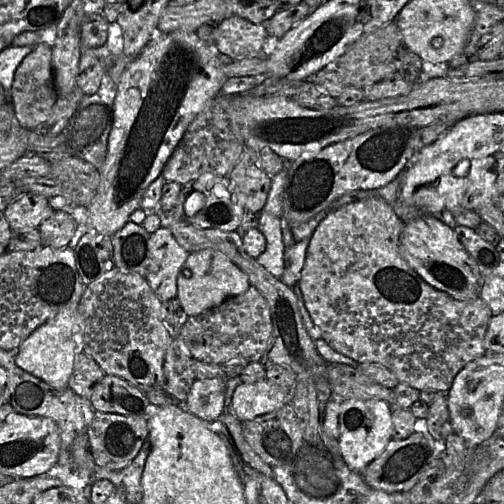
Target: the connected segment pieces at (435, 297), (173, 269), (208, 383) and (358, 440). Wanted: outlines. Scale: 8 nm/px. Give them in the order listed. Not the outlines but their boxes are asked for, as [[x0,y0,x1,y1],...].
[[299,195,492,392],[145,227,188,301],[184,379,225,423],[337,399,399,473]]

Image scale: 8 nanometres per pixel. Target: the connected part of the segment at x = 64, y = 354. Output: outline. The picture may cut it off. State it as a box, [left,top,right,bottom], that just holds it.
[16,309,84,390]

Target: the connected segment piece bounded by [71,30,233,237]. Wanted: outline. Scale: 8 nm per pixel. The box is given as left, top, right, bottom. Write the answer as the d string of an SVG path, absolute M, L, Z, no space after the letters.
M176 30L169 34L154 35L127 66L118 82L112 106L113 126L108 138L106 158L99 168L97 192L87 206L71 209L71 216L78 229L83 233L94 232L113 237L129 221L131 213L140 207L145 190L161 175L188 126L219 95L228 79L224 65L232 60L222 54L215 44L201 40L195 32Z

